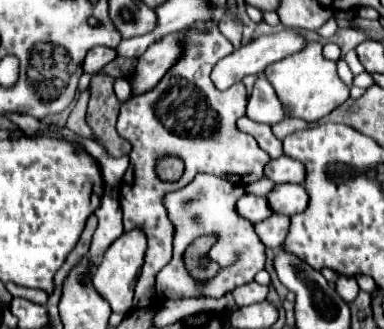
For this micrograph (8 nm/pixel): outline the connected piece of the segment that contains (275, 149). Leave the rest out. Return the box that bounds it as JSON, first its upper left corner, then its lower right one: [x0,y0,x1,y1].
[239,115,283,159]

